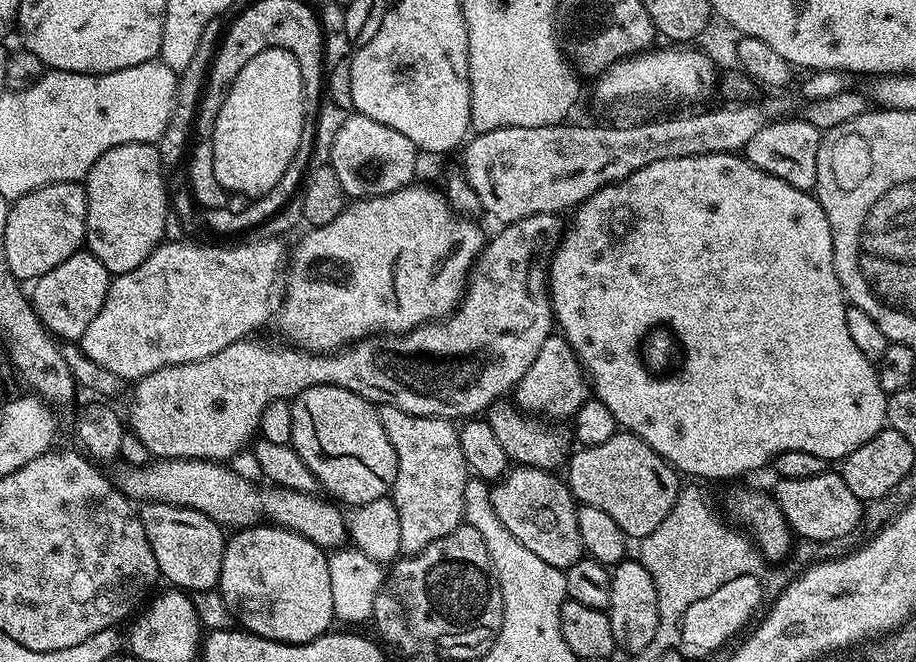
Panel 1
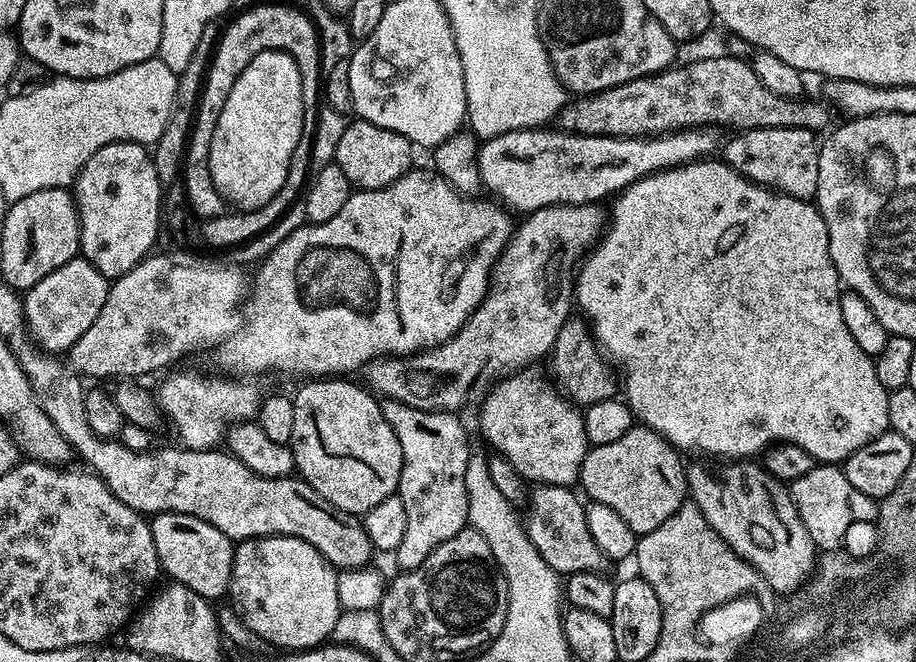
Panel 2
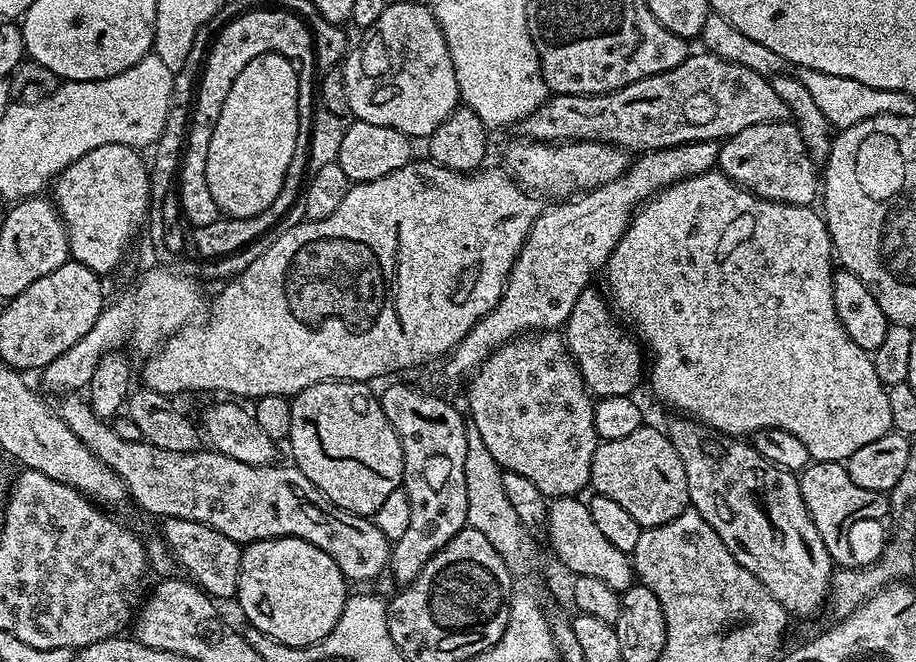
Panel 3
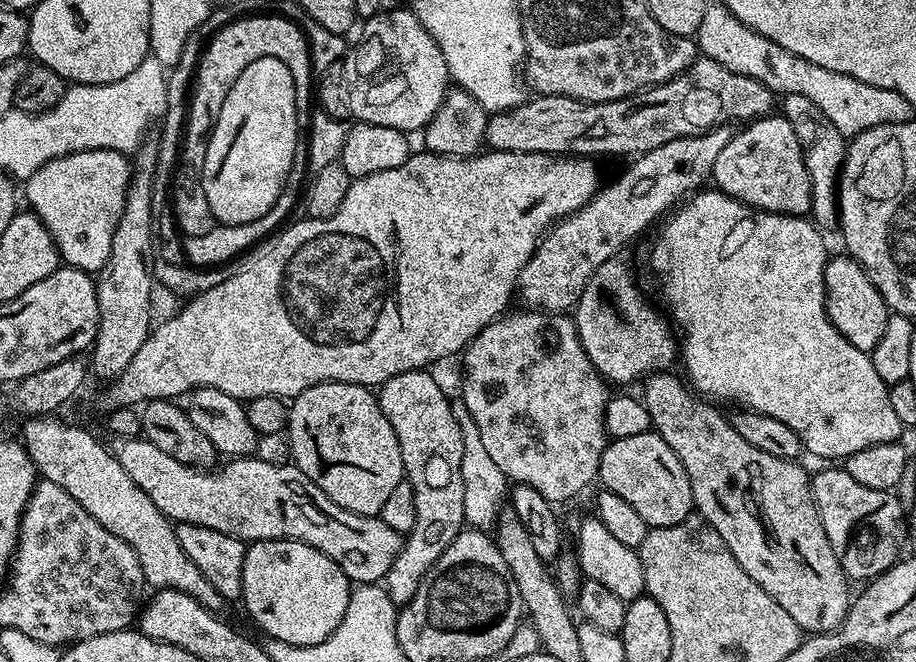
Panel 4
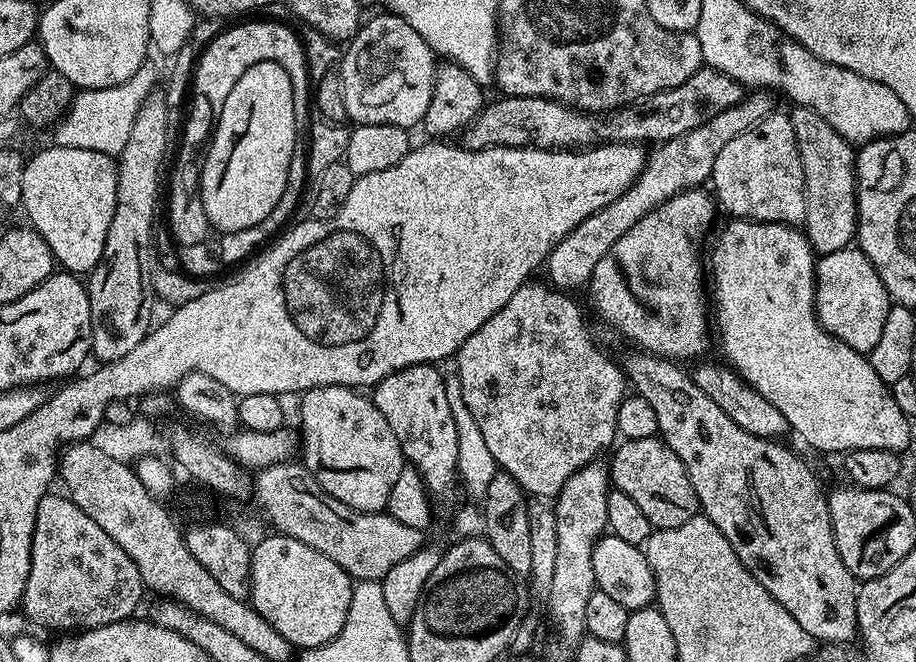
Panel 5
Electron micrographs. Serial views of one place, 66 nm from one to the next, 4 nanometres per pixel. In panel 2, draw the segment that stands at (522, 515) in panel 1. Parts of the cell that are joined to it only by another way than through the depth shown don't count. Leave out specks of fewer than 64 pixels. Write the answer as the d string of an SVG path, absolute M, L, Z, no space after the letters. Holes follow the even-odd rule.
M553 484L533 487L527 501L528 513L523 513L522 516L524 529L534 542L538 554L546 558L546 562L556 573L604 572L610 562L604 557L602 550L598 550L594 538L590 538L590 530L586 530L585 505L580 504L581 497L576 497L572 491L571 487L563 488Z

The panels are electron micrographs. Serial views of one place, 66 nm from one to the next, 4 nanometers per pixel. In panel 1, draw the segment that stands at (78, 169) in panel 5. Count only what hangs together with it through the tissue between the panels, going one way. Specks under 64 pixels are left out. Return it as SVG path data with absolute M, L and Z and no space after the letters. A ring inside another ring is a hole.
M130 142L114 146L114 150L106 150L106 154L102 154L102 158L98 158L94 166L90 166L83 185L84 193L88 195L87 251L91 252L94 258L98 258L98 262L102 262L102 266L106 266L106 270L113 277L126 274L146 262L146 258L154 249L159 248L165 239L164 231L168 228L168 220L170 222L166 167L160 160L157 145Z

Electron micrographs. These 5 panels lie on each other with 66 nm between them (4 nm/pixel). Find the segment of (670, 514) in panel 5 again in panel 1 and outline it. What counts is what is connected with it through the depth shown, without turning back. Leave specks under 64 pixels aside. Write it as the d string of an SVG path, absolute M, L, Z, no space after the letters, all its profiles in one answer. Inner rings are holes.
M623 430L617 431L614 438L602 442L602 446L581 447L576 451L571 453L566 464L566 469L568 468L566 483L580 504L598 506L598 510L610 514L610 518L614 518L614 522L622 526L625 536L629 538L643 538L646 534L658 530L658 522L662 522L662 518L670 514L682 487L681 477L671 464L667 464L642 438Z

